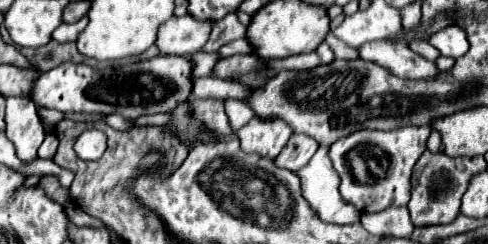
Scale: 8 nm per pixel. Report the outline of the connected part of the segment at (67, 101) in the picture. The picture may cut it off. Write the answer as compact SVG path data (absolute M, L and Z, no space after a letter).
M154 57L140 63L130 63L124 67L92 69L88 65L62 63L46 73L42 73L32 89L30 99L36 107L58 109L64 113L118 113L128 119L154 113L170 113L178 105L186 103L192 95L192 75L194 63L188 57Z

